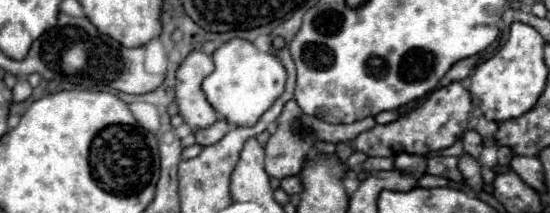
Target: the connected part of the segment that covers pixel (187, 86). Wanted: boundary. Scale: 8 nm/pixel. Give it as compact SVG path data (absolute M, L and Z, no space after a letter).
M190 52L188 58L176 70L176 102L178 114L182 116L184 124L192 130L208 128L218 120L216 110L208 106L204 92L200 90L202 80L214 70L214 62L204 52Z

